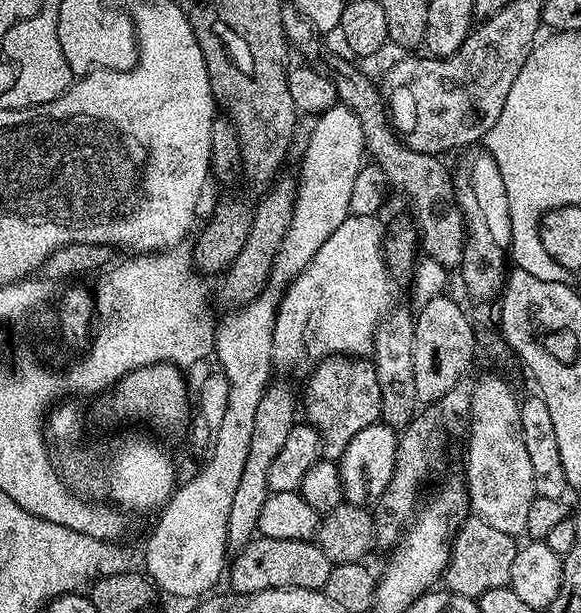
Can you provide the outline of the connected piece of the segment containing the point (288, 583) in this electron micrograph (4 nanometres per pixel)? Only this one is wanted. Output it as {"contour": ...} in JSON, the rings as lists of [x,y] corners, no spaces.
{"contour":[[[261,535],[250,540],[242,551],[232,556],[227,567],[227,583],[239,595],[267,589],[311,589],[320,591],[331,577],[334,563],[316,542],[307,539],[276,539]]]}

